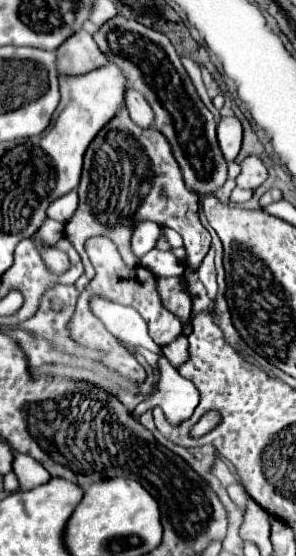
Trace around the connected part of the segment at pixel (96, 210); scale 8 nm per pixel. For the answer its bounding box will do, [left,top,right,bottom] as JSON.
[65,107,211,279]

